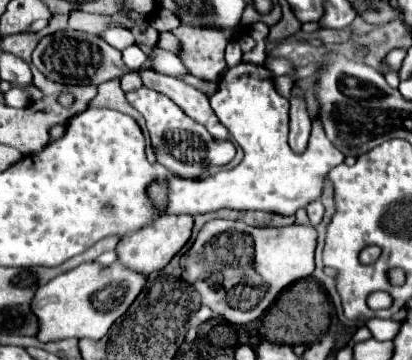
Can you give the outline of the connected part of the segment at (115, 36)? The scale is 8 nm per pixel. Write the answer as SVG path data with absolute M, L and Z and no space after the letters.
M121 28L107 30L107 32L103 32L103 34L101 34L101 38L103 38L107 44L111 44L113 48L117 48L117 50L125 50L127 46L135 44L133 34L131 34L129 30L121 30Z

